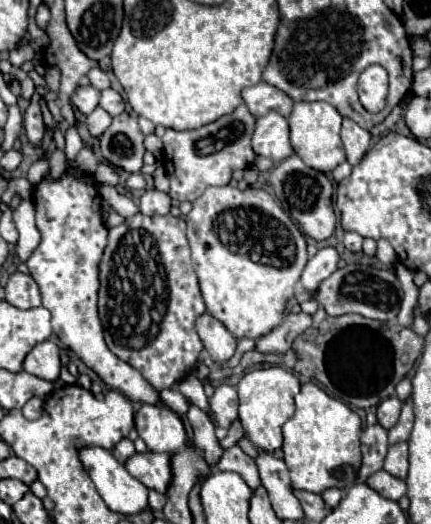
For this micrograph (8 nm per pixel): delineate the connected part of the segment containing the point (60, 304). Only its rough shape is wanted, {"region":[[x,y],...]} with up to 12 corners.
{"region":[[74,171],[32,189],[28,271],[52,329],[108,387],[162,405],[104,343],[102,195]]}

